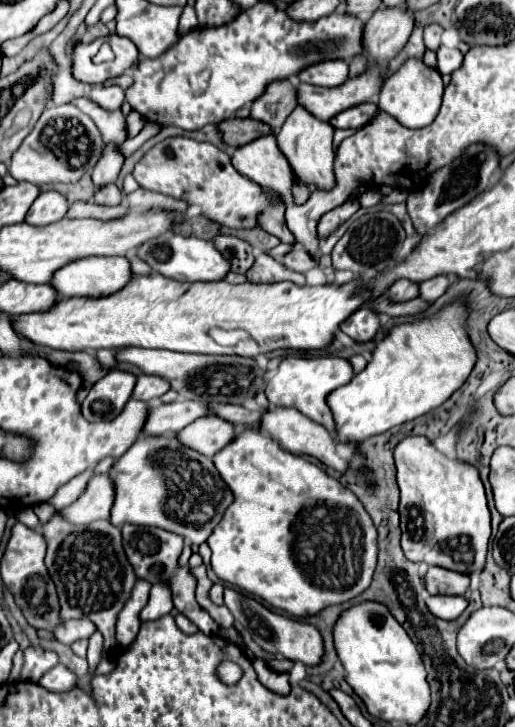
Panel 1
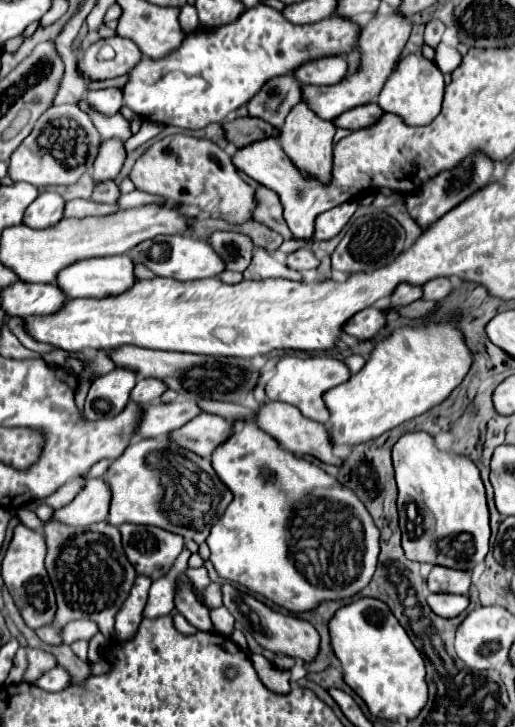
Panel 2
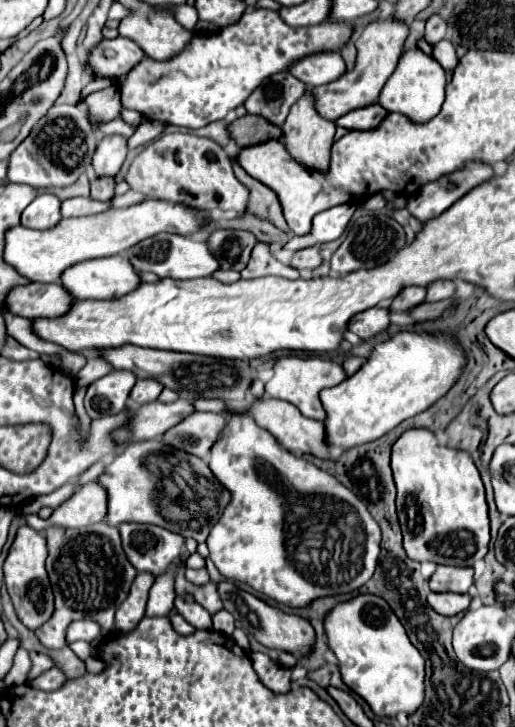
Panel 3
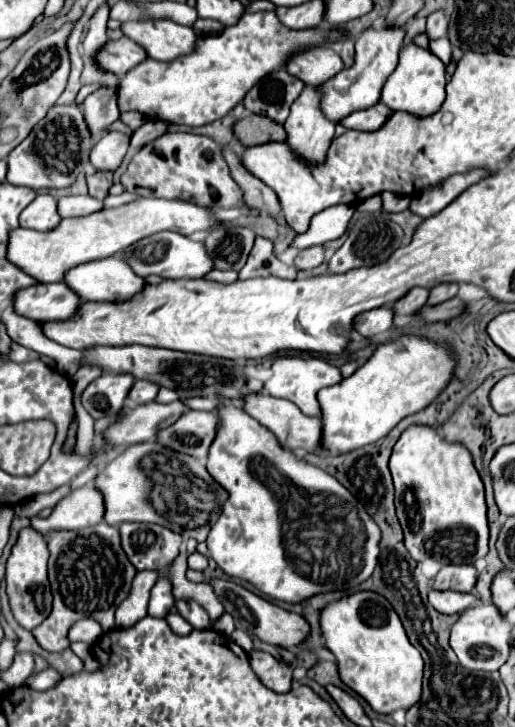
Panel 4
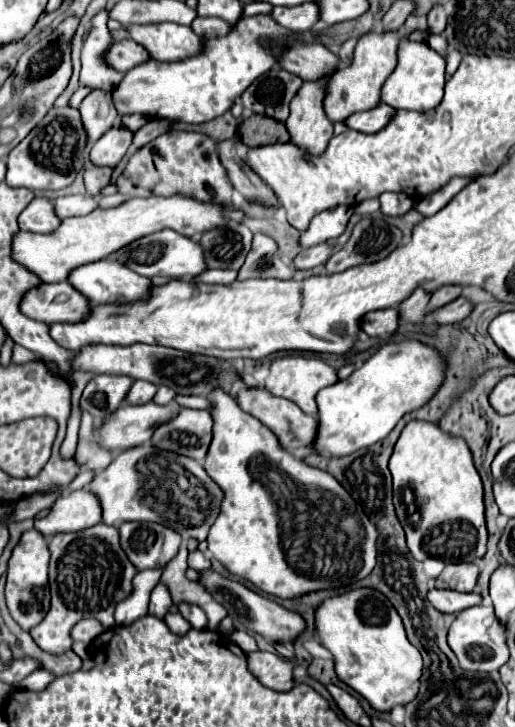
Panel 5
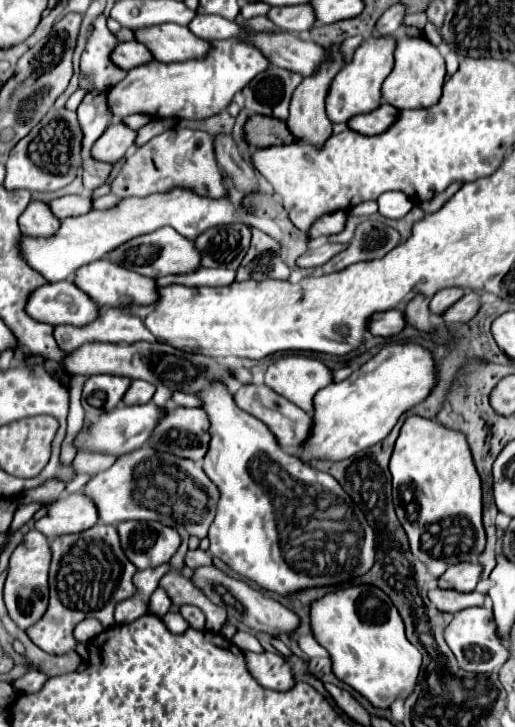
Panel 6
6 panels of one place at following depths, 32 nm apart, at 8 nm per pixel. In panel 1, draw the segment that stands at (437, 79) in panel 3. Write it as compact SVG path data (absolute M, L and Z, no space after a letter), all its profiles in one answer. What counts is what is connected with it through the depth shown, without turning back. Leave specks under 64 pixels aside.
M408 58L382 86L378 94L378 108L398 118L406 128L422 128L432 124L440 112L444 94L444 82L436 68L424 64L422 58Z

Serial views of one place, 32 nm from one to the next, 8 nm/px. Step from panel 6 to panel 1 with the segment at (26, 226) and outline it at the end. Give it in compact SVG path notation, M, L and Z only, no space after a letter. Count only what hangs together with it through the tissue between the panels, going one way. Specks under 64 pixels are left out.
M46 190L40 192L40 196L30 206L26 214L26 222L32 226L48 226L62 220L66 210L68 210L66 198L54 190Z

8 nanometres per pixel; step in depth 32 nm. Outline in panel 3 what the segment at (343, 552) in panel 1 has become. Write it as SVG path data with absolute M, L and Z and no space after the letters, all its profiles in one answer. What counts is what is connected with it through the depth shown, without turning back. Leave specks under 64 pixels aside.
M228 410L224 412L226 416L226 428L224 432L220 434L220 438L216 440L216 444L212 446L210 450L210 470L212 474L218 478L218 482L230 490L232 498L228 502L228 506L224 508L224 514L220 516L220 520L212 526L210 530L210 536L206 540L208 548L210 548L210 558L214 560L216 568L222 572L222 576L226 576L228 580L238 580L238 582L246 582L248 586L252 586L256 592L262 592L266 594L268 598L276 600L276 602L282 602L282 604L288 604L288 606L308 606L314 598L320 598L320 596L330 596L330 594L348 594L356 588L360 588L364 582L370 580L370 576L374 574L374 568L378 564L378 554L380 554L380 528L378 524L372 520L370 512L366 510L364 502L358 500L354 496L354 492L350 492L346 486L342 486L340 482L336 482L336 478L332 478L328 472L316 468L314 464L306 462L304 458L296 458L292 452L280 448L278 440L264 428L260 428L248 414L244 412L234 412L234 410Z

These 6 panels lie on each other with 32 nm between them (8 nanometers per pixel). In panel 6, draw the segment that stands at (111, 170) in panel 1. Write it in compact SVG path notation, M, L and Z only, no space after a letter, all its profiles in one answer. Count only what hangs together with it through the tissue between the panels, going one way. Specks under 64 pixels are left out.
M114 122L110 124L104 134L94 142L92 146L92 156L96 160L104 160L104 162L116 162L120 160L128 148L134 146L136 142L136 132L126 126L124 122Z

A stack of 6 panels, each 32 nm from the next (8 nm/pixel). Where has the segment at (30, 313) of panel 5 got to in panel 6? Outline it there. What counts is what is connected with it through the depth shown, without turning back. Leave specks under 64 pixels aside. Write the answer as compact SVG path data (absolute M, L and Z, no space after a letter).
M60 280L38 288L28 298L28 314L34 320L52 326L86 326L100 316L100 306L88 300L88 296L70 280Z

